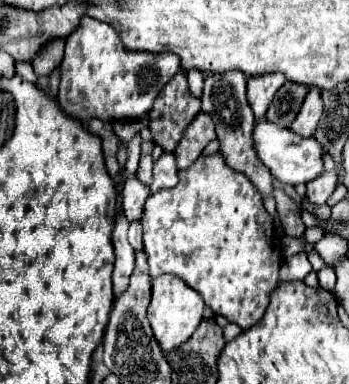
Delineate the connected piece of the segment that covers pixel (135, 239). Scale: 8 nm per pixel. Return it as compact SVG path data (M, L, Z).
M131 222L131 224L129 224L129 244L131 244L135 250L143 250L141 222Z

